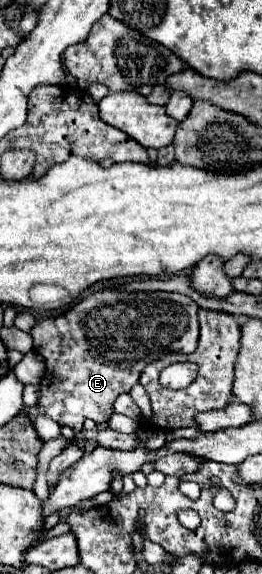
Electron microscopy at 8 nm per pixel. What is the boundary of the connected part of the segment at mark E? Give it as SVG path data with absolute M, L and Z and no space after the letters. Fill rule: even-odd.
M103 289L83 297L67 313L39 321L31 329L31 337L35 341L33 351L43 357L46 369L39 385L39 401L35 411L75 431L83 429L85 417L93 419L95 423L109 421L113 415L115 399L121 393L127 393L139 381L145 365L161 359L171 351L193 353L199 339L197 311L197 303L179 293L123 293L117 289Z

